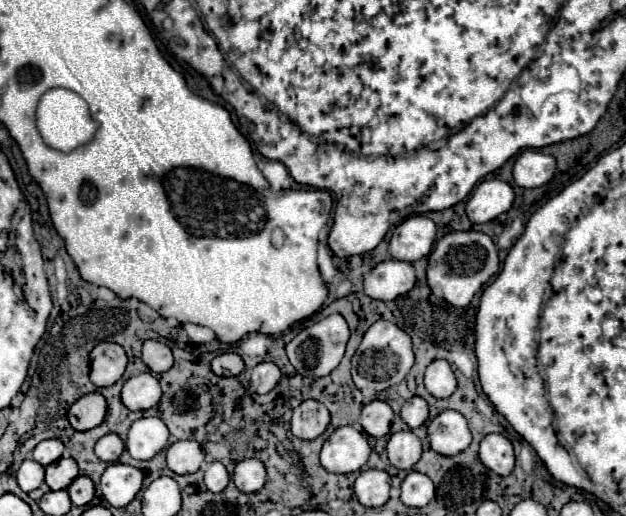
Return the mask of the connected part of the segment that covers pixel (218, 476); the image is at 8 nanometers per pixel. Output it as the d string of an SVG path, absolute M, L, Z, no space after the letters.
M211 462L205 466L205 484L211 492L223 492L229 484L229 474L221 462Z

